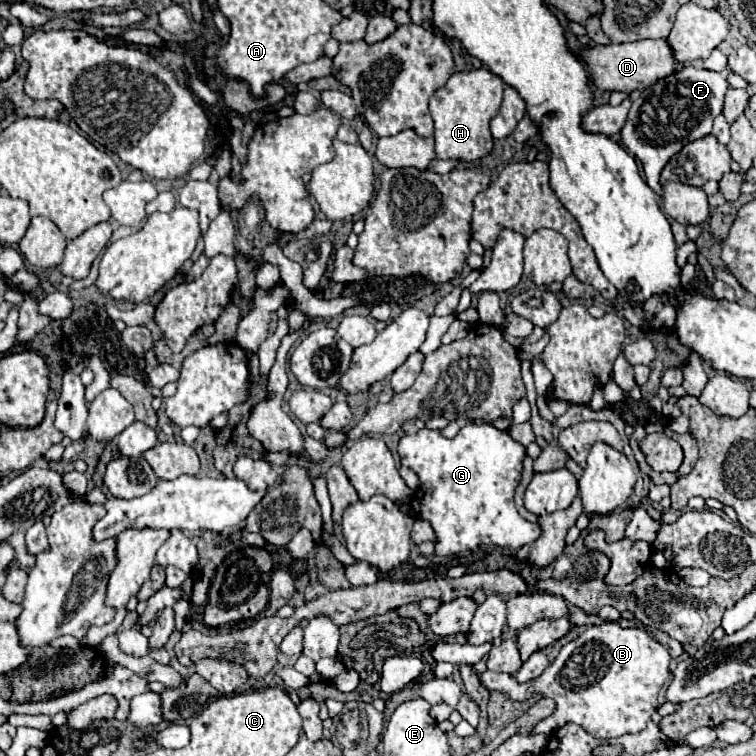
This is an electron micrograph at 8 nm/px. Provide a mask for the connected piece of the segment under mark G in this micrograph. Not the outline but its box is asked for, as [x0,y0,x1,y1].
[398,424,542,556]

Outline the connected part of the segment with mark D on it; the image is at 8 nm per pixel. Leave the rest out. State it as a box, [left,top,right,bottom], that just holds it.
[578,40,678,94]

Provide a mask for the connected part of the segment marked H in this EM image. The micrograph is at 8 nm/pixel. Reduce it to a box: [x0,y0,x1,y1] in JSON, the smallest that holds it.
[430,70,504,162]

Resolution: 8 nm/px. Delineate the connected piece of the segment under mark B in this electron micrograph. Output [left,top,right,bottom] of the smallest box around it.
[480,622,670,740]

